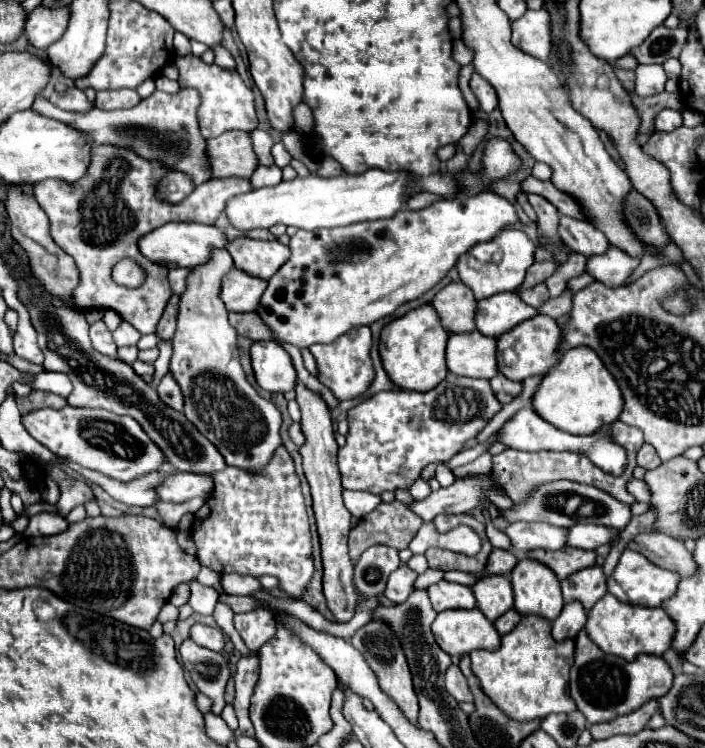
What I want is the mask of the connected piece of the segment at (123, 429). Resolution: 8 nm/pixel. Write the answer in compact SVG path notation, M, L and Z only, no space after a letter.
M66 405L62 409L44 407L22 415L22 425L54 455L66 457L74 463L80 463L82 467L96 469L120 481L138 479L142 475L158 471L164 461L164 453L158 449L158 445L154 445L154 441L150 441L138 421L134 421L132 417L110 413L106 409L86 409L72 405Z

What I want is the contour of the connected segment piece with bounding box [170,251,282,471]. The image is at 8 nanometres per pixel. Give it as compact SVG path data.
M214 251L206 265L192 269L186 293L180 297L170 371L184 393L184 415L218 447L226 465L262 471L262 467L272 461L274 451L282 445L282 415L272 401L266 401L256 393L240 365L238 335L228 323L226 305L218 297L220 281L232 265L228 251Z

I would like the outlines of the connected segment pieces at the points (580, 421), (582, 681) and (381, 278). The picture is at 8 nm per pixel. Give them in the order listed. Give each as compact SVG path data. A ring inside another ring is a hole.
M582 345L568 349L562 355L558 365L542 379L532 405L536 413L554 427L572 435L590 435L620 417L624 399L616 379L606 365L602 365L602 359L594 353L594 349Z
M586 629L576 637L574 665L570 671L570 695L588 723L612 721L618 715L632 713L650 699L658 699L670 691L674 673L670 665L658 655L638 655L634 661L620 659L604 653L594 641L590 641Z
M482 191L472 197L458 195L454 199L442 199L420 211L400 209L386 221L362 221L338 229L296 231L290 239L292 255L268 281L268 289L264 291L256 313L280 343L292 343L298 349L314 343L332 343L340 335L346 335L346 331L384 319L400 305L418 299L456 265L460 255L478 243L490 241L498 231L516 221L518 217L512 203L496 193Z

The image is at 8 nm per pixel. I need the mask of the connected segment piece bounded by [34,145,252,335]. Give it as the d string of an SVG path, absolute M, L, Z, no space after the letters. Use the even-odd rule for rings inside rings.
M112 145L94 147L92 153L94 155L88 173L74 185L54 179L34 185L34 197L50 219L50 233L54 235L54 241L58 243L58 247L62 247L64 253L74 259L80 271L80 283L72 291L72 301L60 301L58 297L50 299L54 301L54 305L74 307L82 313L90 309L112 309L124 321L134 325L142 335L154 333L162 311L174 293L168 283L168 267L146 261L138 249L138 239L170 221L214 225L230 197L248 193L252 189L250 179L210 179L204 185L196 187L184 201L166 205L156 199L156 185L160 177L168 173L168 169L164 169L160 163L146 161L136 153L130 153L128 149L118 149ZM122 257L134 257L146 269L146 287L128 289L118 287L112 281L112 267Z

